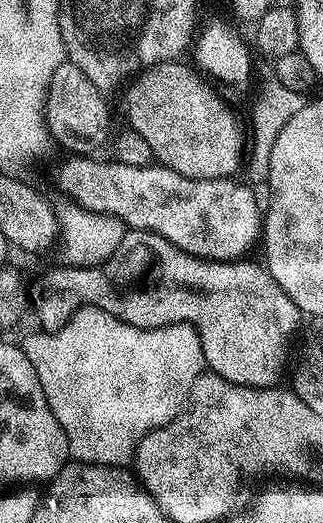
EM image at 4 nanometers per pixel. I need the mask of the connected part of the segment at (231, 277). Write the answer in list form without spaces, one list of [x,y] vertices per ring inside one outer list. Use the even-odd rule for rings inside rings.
[[[128,229],[113,256],[101,266],[77,266],[62,264],[47,270],[29,286],[29,306],[39,317],[44,331],[50,332],[65,328],[65,324],[77,311],[86,306],[101,308],[109,316],[117,316],[133,328],[161,328],[178,322],[190,322],[201,336],[201,344],[207,361],[206,369],[233,384],[242,386],[274,386],[283,374],[287,362],[287,349],[291,337],[299,326],[301,312],[293,300],[271,278],[270,272],[262,265],[248,260],[230,262],[208,262],[185,253],[181,248],[169,244],[160,234],[147,230]]]

